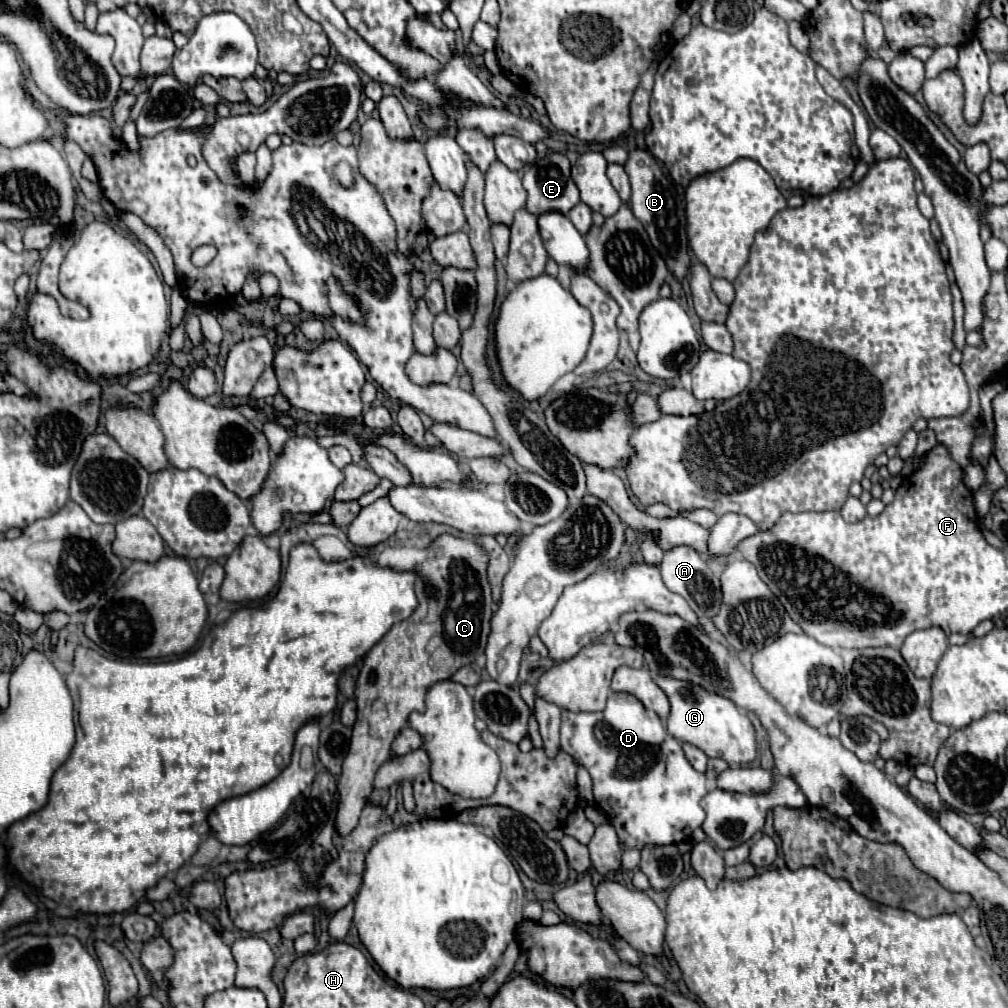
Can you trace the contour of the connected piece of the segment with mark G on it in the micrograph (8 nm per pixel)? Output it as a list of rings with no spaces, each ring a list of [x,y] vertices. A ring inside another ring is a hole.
[[[656,676],[654,682],[670,700],[672,710],[668,716],[668,734],[678,742],[694,744],[710,758],[724,758],[730,766],[746,766],[756,758],[754,726],[740,708],[732,706],[732,702],[718,694],[708,694],[704,688],[692,686],[690,682],[676,682],[674,678],[664,676]]]

